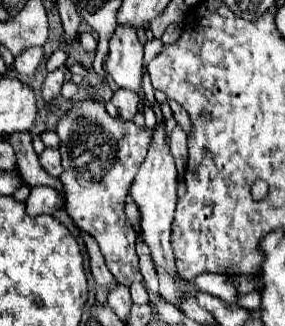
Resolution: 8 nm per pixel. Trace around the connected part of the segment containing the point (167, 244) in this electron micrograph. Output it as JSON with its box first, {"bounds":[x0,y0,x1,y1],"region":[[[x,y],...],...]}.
{"bounds":[131,121,195,305],"region":[[[165,121],[157,123],[151,131],[155,133],[153,145],[149,145],[147,159],[141,163],[141,169],[131,185],[131,195],[141,213],[141,229],[143,229],[143,237],[149,245],[149,249],[151,249],[153,263],[155,263],[155,269],[159,275],[161,297],[165,297],[173,305],[181,305],[181,301],[189,295],[195,295],[195,291],[181,279],[175,279],[177,267],[175,267],[175,257],[173,257],[173,247],[171,247],[171,223],[173,223],[175,205],[177,205],[177,167],[175,167],[175,159],[167,145]]]}

